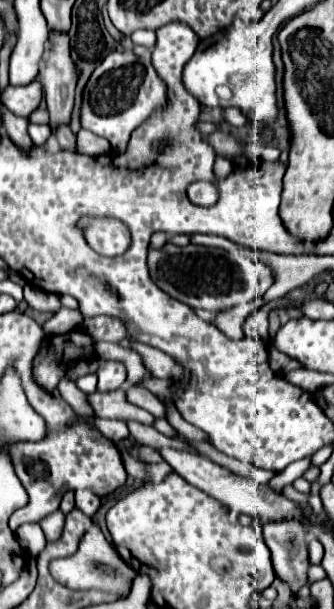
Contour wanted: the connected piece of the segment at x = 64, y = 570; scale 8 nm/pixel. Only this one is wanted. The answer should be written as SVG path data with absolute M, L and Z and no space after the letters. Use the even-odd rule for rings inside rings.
M94 519L90 521L90 525L88 525L88 529L86 529L86 533L84 533L84 537L80 541L78 551L68 559L52 561L50 563L50 573L58 583L62 583L62 585L66 585L70 589L76 589L76 591L78 589L104 589L104 591L112 591L112 593L126 593L128 591L128 579L136 577L136 573L120 559L120 555L116 555L116 549L106 541L106 537L102 535L102 531L100 531L98 523L94 523ZM96 563L106 563L106 565L116 567L118 575L114 575L114 577L104 575L100 569L94 567Z

